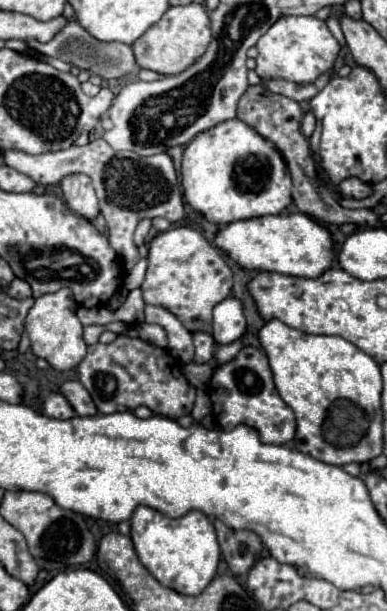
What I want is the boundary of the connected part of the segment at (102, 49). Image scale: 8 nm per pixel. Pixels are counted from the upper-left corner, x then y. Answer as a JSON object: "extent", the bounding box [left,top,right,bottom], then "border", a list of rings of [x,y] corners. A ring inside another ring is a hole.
{"extent":[26,19,138,79],"border":[[[70,19],[56,35],[54,39],[50,39],[48,43],[36,43],[36,39],[28,39],[26,41],[30,49],[36,49],[40,51],[42,55],[48,55],[48,57],[56,57],[56,59],[62,59],[78,69],[86,69],[90,71],[92,75],[100,75],[102,79],[120,79],[128,73],[132,73],[134,69],[138,69],[138,65],[134,63],[134,53],[132,53],[132,47],[130,45],[124,45],[124,43],[102,43],[102,41],[96,41],[86,29],[80,27],[80,23],[76,19]]]}

